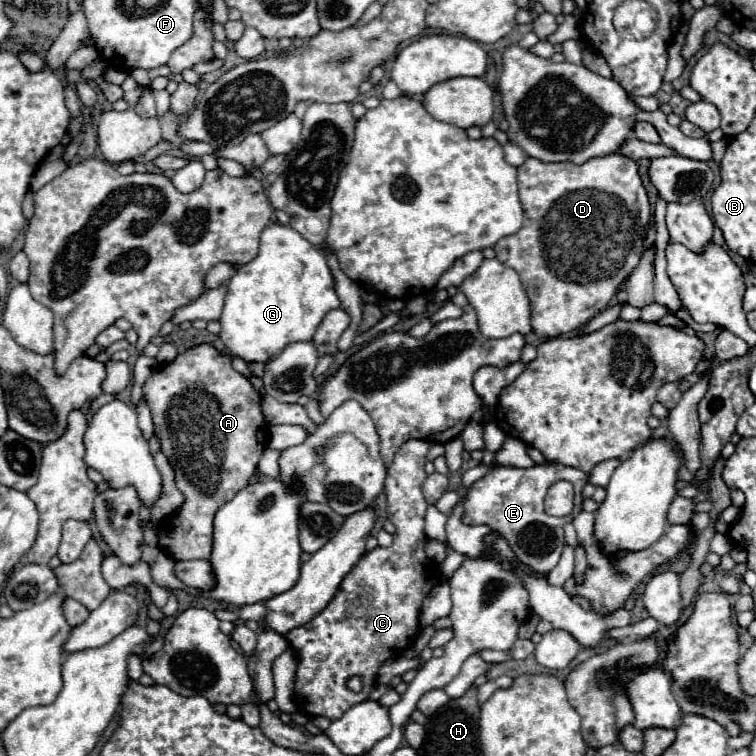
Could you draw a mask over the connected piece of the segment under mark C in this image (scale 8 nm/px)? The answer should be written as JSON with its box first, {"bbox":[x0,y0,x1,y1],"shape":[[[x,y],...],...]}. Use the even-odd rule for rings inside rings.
{"bbox":[287,439,441,721],"shape":[[[411,439],[403,443],[403,449],[399,449],[389,465],[385,493],[387,517],[395,525],[393,545],[365,553],[347,573],[345,587],[335,593],[331,603],[311,623],[287,633],[287,641],[297,657],[295,703],[301,711],[313,717],[323,715],[335,721],[349,707],[365,701],[375,685],[377,669],[387,659],[399,657],[407,647],[413,647],[417,639],[421,603],[441,581],[437,563],[425,555],[427,501],[421,487],[427,477],[423,469],[427,451],[427,441]],[[353,675],[363,679],[363,689],[359,693],[345,685]]]}

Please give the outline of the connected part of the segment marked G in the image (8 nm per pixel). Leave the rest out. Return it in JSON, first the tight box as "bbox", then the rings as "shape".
{"bbox":[219,223,339,363],"shape":[[[275,223],[263,229],[261,233],[259,257],[239,267],[227,283],[227,297],[223,305],[223,315],[219,319],[221,323],[219,339],[223,341],[229,355],[237,355],[247,363],[253,363],[253,361],[265,363],[275,355],[279,355],[285,349],[285,345],[291,341],[311,341],[323,315],[337,307],[339,307],[339,297],[335,293],[333,273],[327,265],[323,251],[315,249],[315,245],[311,245],[295,229]]]}

